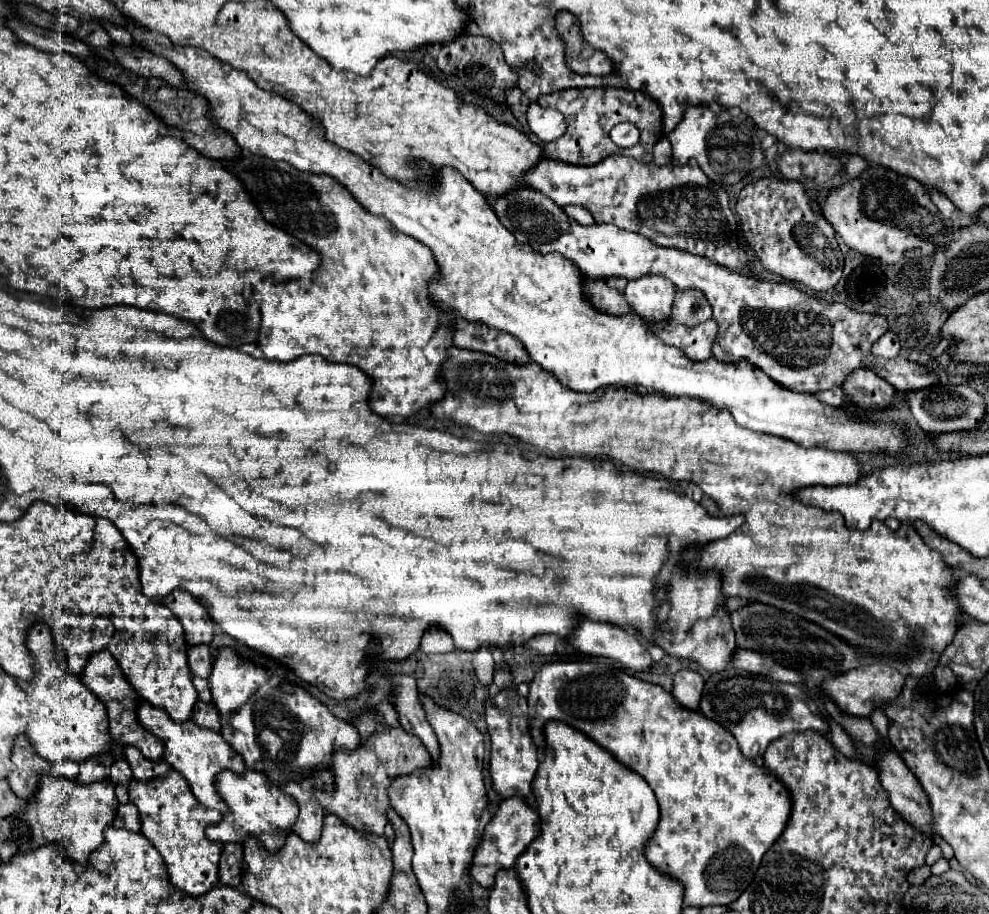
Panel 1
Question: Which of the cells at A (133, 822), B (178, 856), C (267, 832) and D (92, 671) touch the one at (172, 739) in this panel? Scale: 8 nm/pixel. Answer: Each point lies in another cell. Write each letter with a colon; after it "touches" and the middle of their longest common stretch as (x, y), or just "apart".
A: apart
B: touches (193, 792)
C: touches (216, 789)
D: touches (147, 730)

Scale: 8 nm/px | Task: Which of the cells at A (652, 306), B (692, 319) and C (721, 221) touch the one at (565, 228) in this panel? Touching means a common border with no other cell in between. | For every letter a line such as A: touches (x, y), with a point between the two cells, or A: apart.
A: touches (657, 275)
B: touches (703, 293)
C: touches (672, 246)

